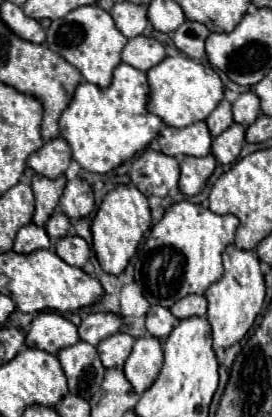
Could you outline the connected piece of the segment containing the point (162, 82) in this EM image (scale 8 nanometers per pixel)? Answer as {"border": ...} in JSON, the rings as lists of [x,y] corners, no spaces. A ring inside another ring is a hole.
{"border":[[[183,54],[167,56],[165,60],[149,68],[147,82],[149,82],[147,110],[159,116],[167,126],[175,126],[175,128],[183,128],[193,122],[205,120],[223,98],[223,84],[219,74],[211,66],[197,64],[195,60]]]}

